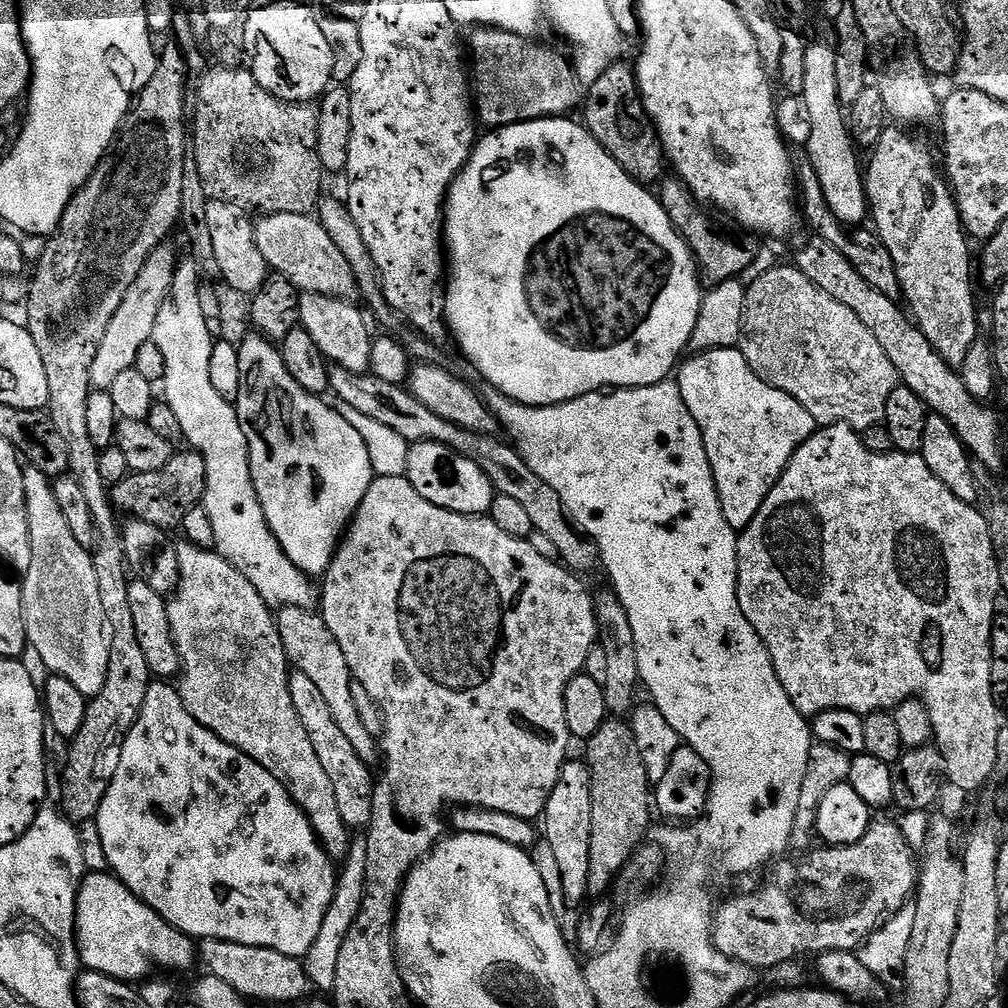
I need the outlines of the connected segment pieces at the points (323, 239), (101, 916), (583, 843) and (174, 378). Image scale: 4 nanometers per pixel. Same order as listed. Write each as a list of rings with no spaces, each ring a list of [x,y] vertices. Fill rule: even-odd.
[[[274,214],[255,221],[258,250],[266,258],[269,269],[277,276],[290,278],[301,293],[326,294],[339,300],[355,301],[358,296],[354,270],[334,246],[334,238],[326,234],[319,219],[309,214]]]
[[[89,871],[80,883],[76,903],[76,949],[80,952],[81,965],[89,972],[101,972],[125,982],[143,981],[155,973],[152,972],[155,968],[195,965],[198,948],[193,937],[167,924],[117,876],[104,872]]]
[[[569,759],[558,774],[558,782],[544,807],[542,836],[554,850],[562,874],[562,885],[568,905],[580,906],[589,899],[590,878],[590,790],[592,775],[583,759]]]
[[[184,262],[177,267],[176,276],[172,279],[170,302],[162,306],[158,314],[158,322],[154,326],[154,334],[151,340],[162,350],[162,358],[166,358],[166,374],[162,381],[164,388],[163,399],[174,410],[178,422],[182,422],[184,440],[195,451],[202,454],[206,462],[206,490],[202,505],[210,516],[211,525],[214,526],[214,538],[216,539],[215,551],[226,558],[262,594],[262,598],[273,608],[307,608],[315,609],[318,604],[318,588],[313,581],[290,562],[270,526],[266,522],[266,514],[262,512],[262,502],[258,502],[258,494],[254,488],[252,475],[248,469],[248,443],[246,434],[242,434],[242,426],[238,422],[234,404],[224,401],[222,395],[214,390],[210,380],[210,358],[214,345],[214,333],[206,326],[206,318],[202,314],[202,302],[198,302],[201,282],[191,262]]]

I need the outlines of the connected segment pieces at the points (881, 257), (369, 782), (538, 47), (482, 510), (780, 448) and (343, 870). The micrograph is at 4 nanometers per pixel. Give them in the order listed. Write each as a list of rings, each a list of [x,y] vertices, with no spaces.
[[[811,166],[799,169],[798,196],[802,201],[802,216],[807,227],[809,224],[815,235],[821,236],[830,246],[834,246],[842,254],[846,254],[850,266],[854,266],[854,270],[858,270],[858,274],[862,274],[862,278],[866,278],[866,282],[870,282],[870,286],[874,286],[874,290],[886,294],[886,298],[899,301],[902,293],[896,277],[894,258],[890,258],[890,250],[886,250],[886,246],[871,227],[852,226],[846,230],[846,225],[830,210],[830,206],[826,202],[826,194],[818,180],[818,174]]]
[[[293,671],[288,678],[290,696],[294,698],[294,710],[298,710],[298,719],[306,726],[306,735],[314,745],[314,754],[318,754],[318,762],[330,774],[330,782],[334,785],[334,794],[338,801],[338,811],[348,824],[349,829],[364,830],[372,823],[372,790],[374,772],[362,758],[358,758],[358,750],[354,750],[346,734],[342,734],[338,722],[334,722],[334,713],[330,711],[326,697],[318,690],[318,685],[301,672]]]
[[[483,26],[477,27],[476,32],[472,36],[472,60],[470,56],[470,80],[474,85],[474,111],[478,117],[481,125],[485,124],[485,129],[495,130],[498,128],[505,128],[506,126],[514,126],[522,122],[530,122],[531,120],[546,120],[549,118],[564,118],[572,111],[579,109],[582,104],[582,85],[576,79],[576,69],[572,67],[567,59],[564,60],[551,48],[548,44],[539,44],[539,39],[529,38],[527,36],[519,36],[513,32],[504,32],[501,28],[485,28]]]
[[[434,440],[411,445],[406,475],[414,490],[418,490],[426,502],[434,502],[434,506],[442,506],[442,510],[463,516],[484,516],[491,513],[494,489],[490,478],[486,478],[486,474],[482,474],[482,470],[474,466],[470,458],[450,450],[450,446],[442,446]]]
[[[739,347],[715,348],[691,358],[678,368],[682,402],[686,402],[686,410],[694,414],[694,422],[702,430],[722,514],[730,527],[742,530],[762,510],[762,502],[774,490],[790,458],[818,425],[802,402],[762,382],[750,370]]]
[[[358,834],[353,837],[351,849],[348,856],[341,865],[336,884],[336,892],[331,900],[331,906],[326,912],[322,922],[322,929],[319,930],[307,955],[303,959],[304,969],[307,971],[309,983],[316,989],[332,991],[334,984],[335,967],[338,966],[339,951],[345,942],[346,935],[350,932],[354,920],[361,910],[362,898],[365,892],[365,876],[367,865],[367,835]]]

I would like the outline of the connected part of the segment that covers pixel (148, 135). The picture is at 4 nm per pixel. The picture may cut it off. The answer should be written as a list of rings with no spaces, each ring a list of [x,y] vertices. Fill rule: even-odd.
[[[172,46],[159,53],[156,69],[154,70],[154,78],[150,78],[150,82],[146,82],[146,86],[140,92],[139,96],[135,97],[132,105],[131,112],[128,113],[127,120],[124,121],[117,137],[114,147],[109,151],[108,155],[101,160],[100,165],[97,166],[96,172],[91,178],[88,179],[87,184],[76,193],[76,197],[72,199],[72,203],[64,212],[64,218],[60,222],[58,231],[47,241],[48,244],[44,248],[44,253],[40,256],[40,265],[36,268],[36,278],[31,280],[30,287],[27,289],[26,307],[28,306],[28,320],[26,319],[26,327],[31,332],[34,342],[38,346],[38,354],[42,354],[42,366],[46,366],[46,382],[50,386],[50,394],[48,395],[47,413],[51,416],[54,426],[58,426],[58,434],[62,434],[62,438],[66,441],[68,447],[68,460],[71,475],[79,480],[82,486],[82,494],[86,494],[86,502],[90,506],[90,514],[94,518],[94,526],[97,530],[97,544],[96,548],[91,551],[92,561],[94,562],[94,574],[98,578],[98,598],[102,598],[102,606],[106,610],[106,618],[108,619],[108,631],[112,637],[112,645],[110,646],[110,666],[106,670],[106,686],[102,686],[102,690],[88,701],[88,709],[86,710],[86,718],[82,722],[82,730],[78,730],[75,737],[70,740],[72,749],[68,752],[68,765],[64,768],[64,785],[60,788],[60,801],[59,807],[62,809],[65,816],[77,826],[83,826],[84,823],[91,821],[95,817],[96,811],[102,806],[102,798],[104,797],[104,789],[106,787],[105,781],[100,781],[100,759],[107,754],[108,751],[117,747],[118,741],[124,737],[129,730],[134,726],[134,722],[138,718],[138,714],[142,710],[142,706],[146,702],[146,690],[148,685],[153,683],[154,677],[150,666],[146,666],[146,658],[142,654],[142,646],[138,644],[138,633],[134,630],[134,617],[130,614],[130,590],[128,585],[130,583],[130,573],[128,565],[124,559],[124,538],[122,535],[121,525],[116,525],[116,516],[118,517],[117,509],[112,503],[109,485],[104,485],[104,476],[100,473],[100,456],[101,453],[94,446],[94,442],[90,439],[90,430],[86,430],[86,408],[88,406],[88,399],[92,397],[92,367],[94,366],[94,358],[98,355],[98,346],[102,346],[102,340],[106,338],[106,330],[110,330],[110,322],[114,319],[114,314],[118,314],[118,306],[122,306],[122,298],[126,298],[126,290],[130,290],[130,285],[134,282],[134,278],[138,278],[138,274],[142,274],[142,266],[146,266],[146,262],[150,258],[150,254],[154,254],[156,248],[161,247],[165,243],[164,240],[172,232],[172,227],[177,227],[180,220],[180,211],[182,210],[182,176],[183,176],[183,158],[186,154],[186,146],[190,141],[190,132],[186,127],[186,120],[184,124],[184,103],[189,103],[190,92],[188,96],[188,78],[190,79],[190,71],[188,63],[185,60],[185,54],[179,47]]]

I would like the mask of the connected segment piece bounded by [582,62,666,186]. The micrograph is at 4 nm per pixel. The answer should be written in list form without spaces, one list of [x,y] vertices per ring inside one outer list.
[[[624,63],[611,64],[606,74],[602,74],[602,78],[595,80],[587,89],[586,99],[582,104],[582,123],[588,129],[588,133],[602,146],[602,150],[606,150],[606,154],[610,154],[610,158],[614,158],[614,162],[618,162],[618,166],[626,170],[626,174],[634,177],[639,184],[648,186],[651,185],[651,180],[659,181],[665,175],[663,172],[664,168],[666,169],[666,157],[652,127],[652,119],[644,113],[644,103],[640,101],[640,87],[636,84],[633,65]]]

